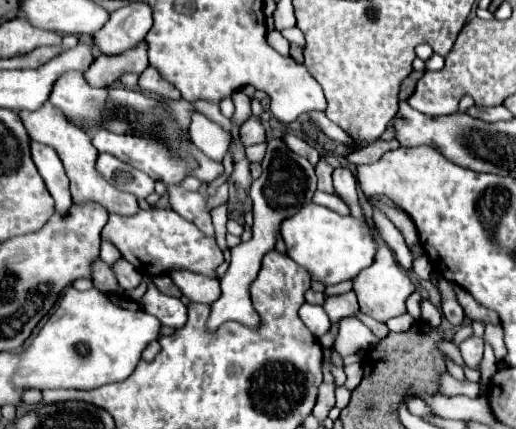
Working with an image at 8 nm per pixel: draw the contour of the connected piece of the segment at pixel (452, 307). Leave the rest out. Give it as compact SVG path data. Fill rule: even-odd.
M440 281L440 293L442 293L442 313L452 325L462 325L464 311L460 303L456 303L456 297L452 293L452 287L448 287L446 281Z

